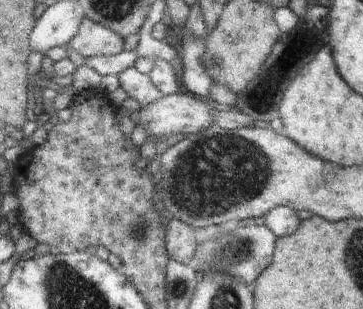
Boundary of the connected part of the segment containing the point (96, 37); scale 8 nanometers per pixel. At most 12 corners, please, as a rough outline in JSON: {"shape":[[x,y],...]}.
{"shape":[[85,17],[67,46],[86,58],[117,55],[123,38]]}

